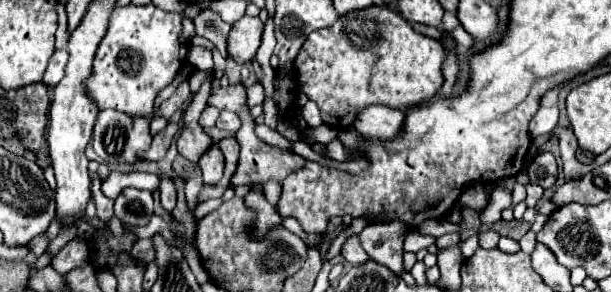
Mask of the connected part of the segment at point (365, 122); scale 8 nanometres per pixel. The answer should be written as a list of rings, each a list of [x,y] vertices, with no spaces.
[[[367,106],[361,110],[355,120],[353,128],[359,132],[361,138],[393,138],[401,132],[405,114],[401,110],[389,106]]]

